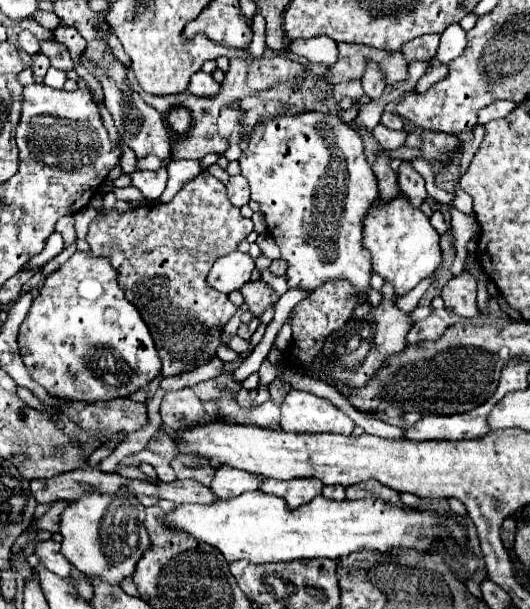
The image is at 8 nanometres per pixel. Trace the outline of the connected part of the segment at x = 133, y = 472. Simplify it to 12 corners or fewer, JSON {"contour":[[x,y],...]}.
{"contour":[[122,467],[120,475],[126,479],[140,479],[160,483],[158,479],[148,479],[138,467]]}

